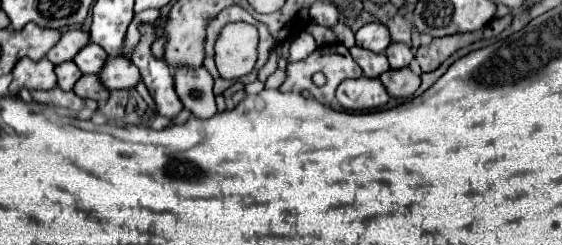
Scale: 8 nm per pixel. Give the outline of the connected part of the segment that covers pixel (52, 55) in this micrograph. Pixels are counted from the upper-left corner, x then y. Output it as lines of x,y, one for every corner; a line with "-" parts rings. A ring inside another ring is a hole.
66,31
62,35
62,39
58,41
56,47
50,49
50,53
46,55
50,61
54,61
56,65
72,61
76,57
76,53
80,49
84,49
90,43
90,35
86,31

